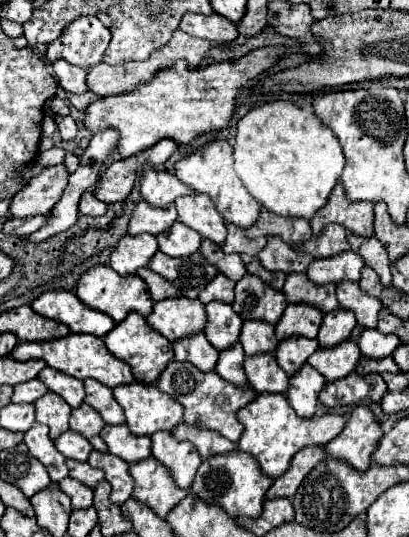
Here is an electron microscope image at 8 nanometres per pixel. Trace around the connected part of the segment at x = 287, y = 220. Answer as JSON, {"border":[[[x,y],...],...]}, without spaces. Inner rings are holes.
{"border":[[[261,209],[259,221],[255,225],[251,225],[249,229],[245,229],[245,235],[249,237],[259,237],[259,235],[279,235],[285,243],[291,243],[291,235],[293,235],[293,227],[295,227],[295,219],[291,217],[282,217]]]}

